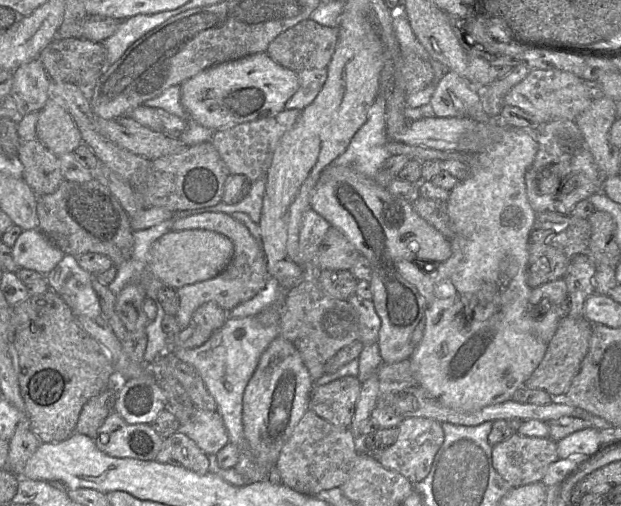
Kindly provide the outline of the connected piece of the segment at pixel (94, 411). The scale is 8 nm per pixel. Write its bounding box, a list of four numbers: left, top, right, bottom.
[75,382,118,439]

